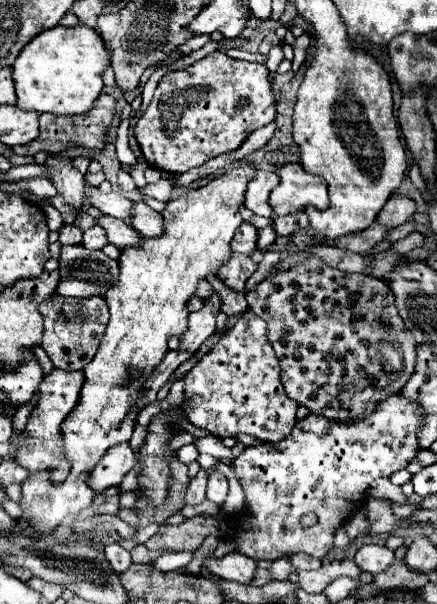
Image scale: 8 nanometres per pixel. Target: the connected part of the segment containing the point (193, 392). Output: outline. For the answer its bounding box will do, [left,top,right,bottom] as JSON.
[184,310,298,442]

